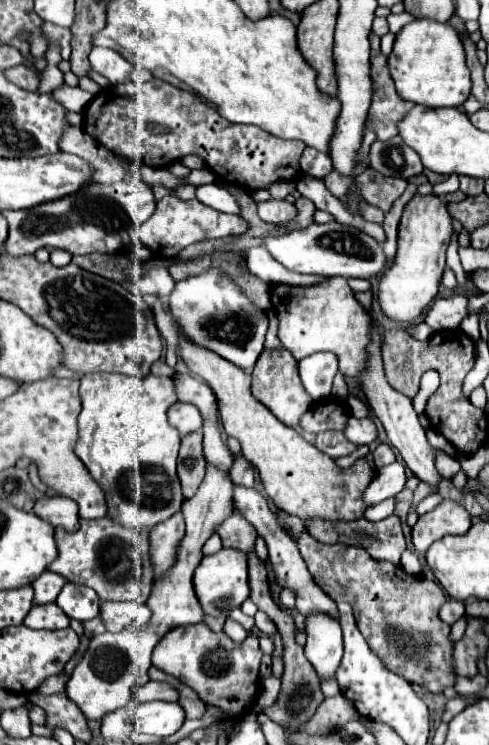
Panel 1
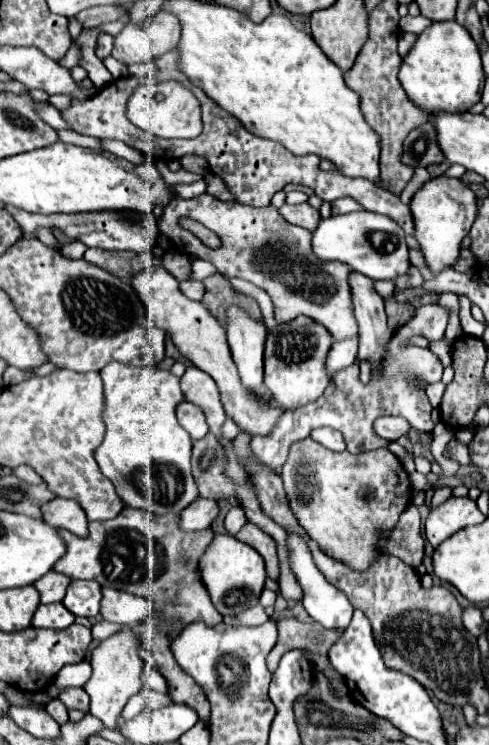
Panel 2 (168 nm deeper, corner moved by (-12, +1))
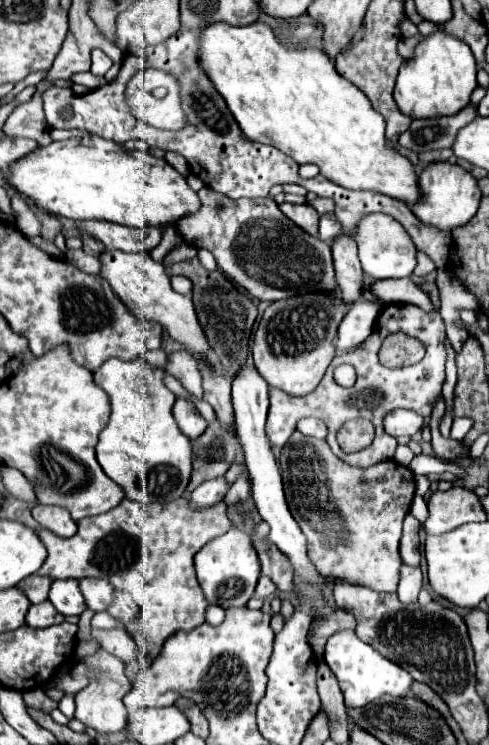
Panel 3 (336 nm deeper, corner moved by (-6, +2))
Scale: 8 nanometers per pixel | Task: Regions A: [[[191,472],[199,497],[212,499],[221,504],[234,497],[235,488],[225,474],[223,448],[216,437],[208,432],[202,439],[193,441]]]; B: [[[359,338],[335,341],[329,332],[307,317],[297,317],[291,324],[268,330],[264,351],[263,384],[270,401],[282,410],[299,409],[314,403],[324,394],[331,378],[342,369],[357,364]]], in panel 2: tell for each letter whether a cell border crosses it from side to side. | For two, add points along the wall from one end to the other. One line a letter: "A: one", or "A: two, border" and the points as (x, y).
A: one
B: two, border (333, 342), (324, 358), (324, 371), (330, 378)

